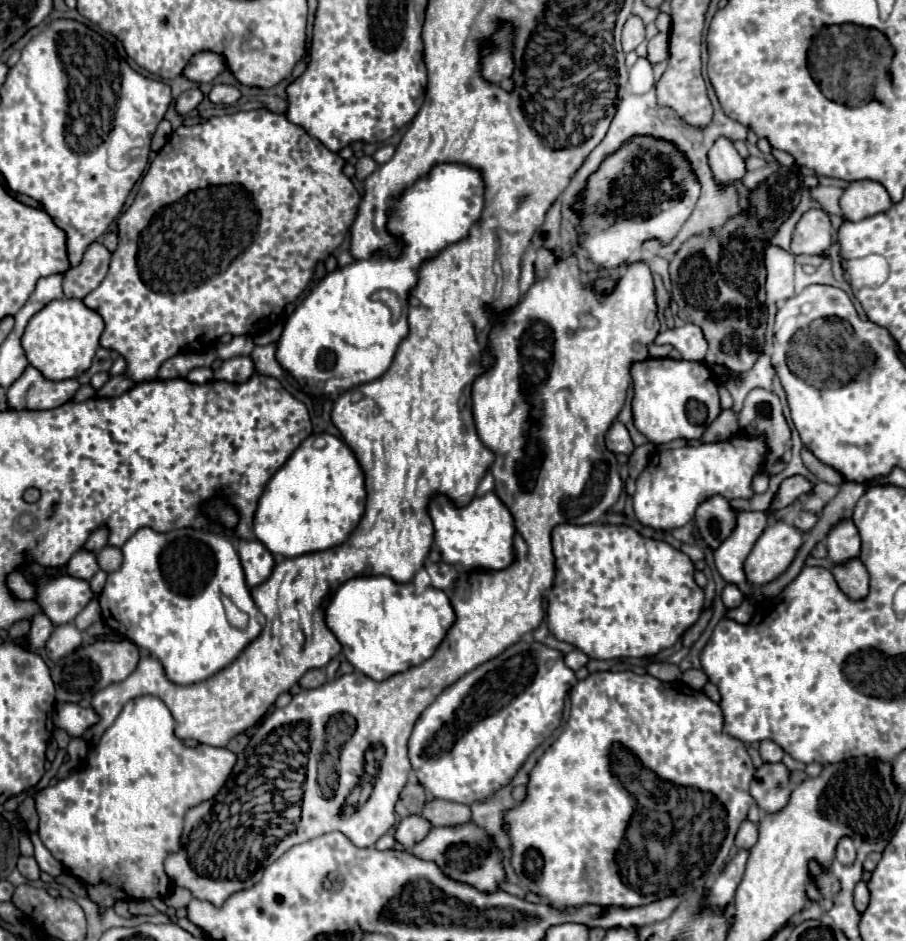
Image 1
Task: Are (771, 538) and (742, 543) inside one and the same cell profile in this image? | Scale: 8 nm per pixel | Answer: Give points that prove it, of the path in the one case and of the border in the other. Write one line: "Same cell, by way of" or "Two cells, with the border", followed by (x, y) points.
Two cells, with the border (756, 588), (755, 585), (748, 582), (744, 564), (757, 539), (769, 526), (770, 522)

